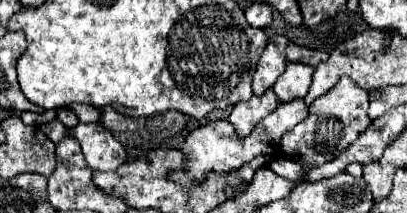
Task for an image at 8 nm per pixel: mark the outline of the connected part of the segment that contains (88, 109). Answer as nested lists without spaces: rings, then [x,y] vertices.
[[[70,104],[68,106],[80,122],[98,122],[98,110],[92,108],[92,106],[86,106],[86,104]]]

